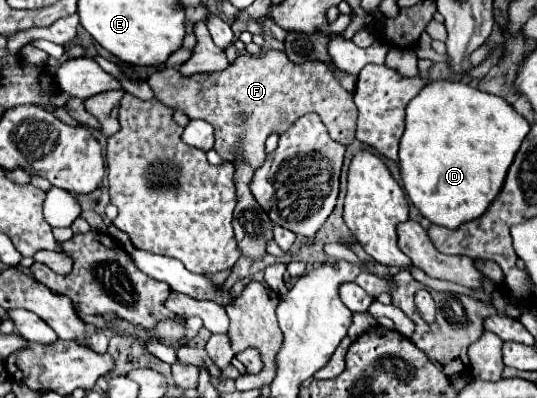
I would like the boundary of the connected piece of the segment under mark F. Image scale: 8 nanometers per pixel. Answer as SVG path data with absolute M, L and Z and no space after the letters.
M266 51L260 57L240 55L222 73L204 73L184 77L172 67L158 69L148 85L154 97L172 109L184 111L190 119L208 121L216 133L216 153L224 161L240 151L252 169L264 163L266 137L276 131L284 133L298 117L306 113L318 113L328 129L328 135L344 145L354 141L356 133L356 105L352 93L344 91L332 71L320 61L306 61L302 65L292 63L284 51Z

